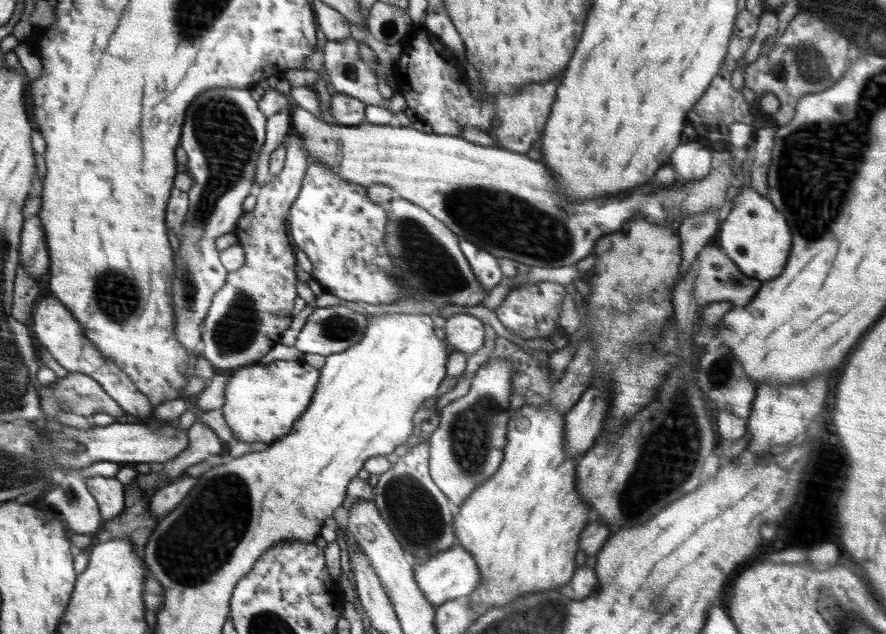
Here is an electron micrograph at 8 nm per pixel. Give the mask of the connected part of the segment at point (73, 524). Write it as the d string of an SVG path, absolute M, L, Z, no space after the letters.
M67 473L65 478L56 486L49 487L46 492L46 504L52 509L58 510L58 514L62 515L66 526L70 531L78 535L89 535L98 533L104 524L101 518L100 506L97 499L93 497L93 493L88 489L84 476Z

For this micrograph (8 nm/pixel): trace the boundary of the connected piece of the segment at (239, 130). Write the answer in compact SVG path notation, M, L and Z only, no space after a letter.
M214 87L203 90L192 104L188 105L186 118L182 124L182 148L188 155L186 168L194 177L194 185L187 191L189 207L181 226L179 246L174 252L174 302L178 306L178 342L191 352L198 352L201 334L198 326L205 322L211 308L213 296L224 286L230 273L221 263L216 249L216 238L234 232L237 222L244 215L242 203L252 194L256 178L257 162L260 160L265 137L268 135L268 116L262 112L258 102L250 96L249 88Z

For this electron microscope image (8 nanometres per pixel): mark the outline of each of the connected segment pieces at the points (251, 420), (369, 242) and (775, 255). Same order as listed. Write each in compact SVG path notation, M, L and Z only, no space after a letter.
M304 358L297 360L276 360L268 365L261 363L241 367L235 370L226 383L224 390L224 406L221 412L226 425L230 427L234 442L266 442L288 434L305 414L305 410L312 404L314 394L317 392L321 371L308 365Z
M310 161L298 198L292 203L288 215L288 231L292 244L302 250L312 262L311 278L316 280L326 294L342 300L367 302L368 304L390 304L400 298L400 285L393 277L392 256L385 247L385 228L389 211L384 205L372 202L368 188L348 182L334 174L325 164Z
M743 186L725 220L720 222L720 246L724 254L750 278L763 282L782 274L792 246L790 226L778 210L750 187Z

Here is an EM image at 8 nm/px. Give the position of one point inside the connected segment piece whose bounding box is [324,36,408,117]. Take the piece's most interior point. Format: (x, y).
(348, 74)

